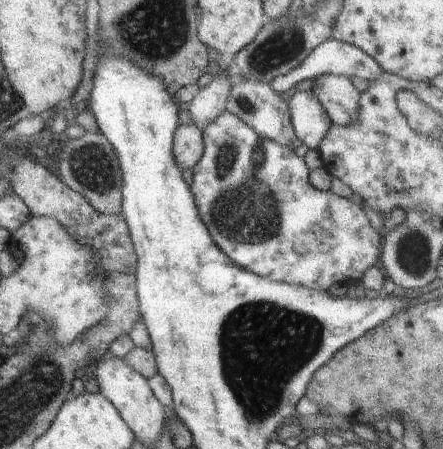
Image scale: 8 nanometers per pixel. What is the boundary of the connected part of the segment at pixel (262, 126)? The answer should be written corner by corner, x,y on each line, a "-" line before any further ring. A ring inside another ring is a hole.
235,79
229,90
226,110
233,112
244,124
248,125
258,136
287,146
293,150
299,148
302,143
295,136
291,123
289,104
283,100
283,96
277,94
277,90
269,82
259,80

